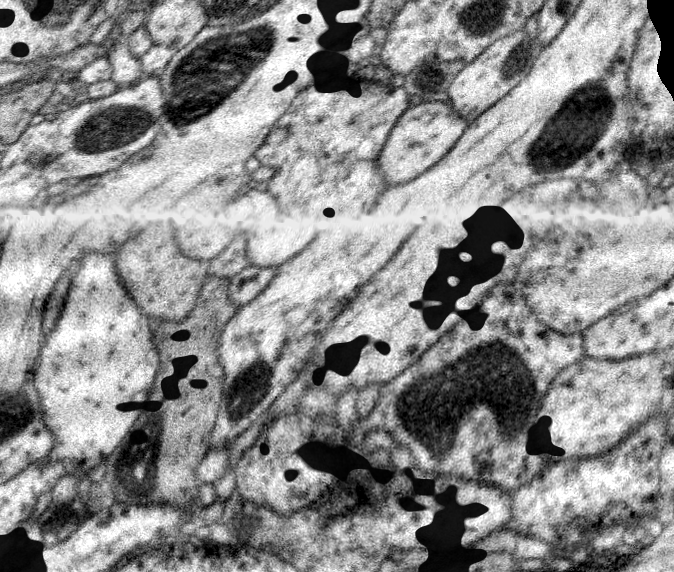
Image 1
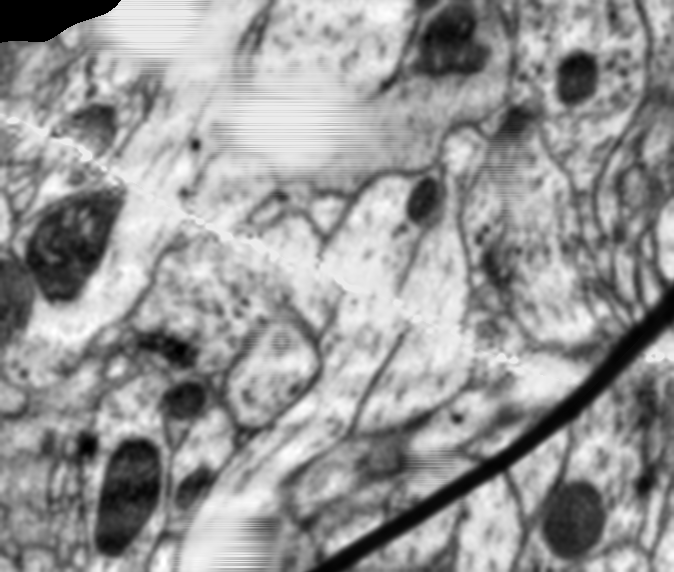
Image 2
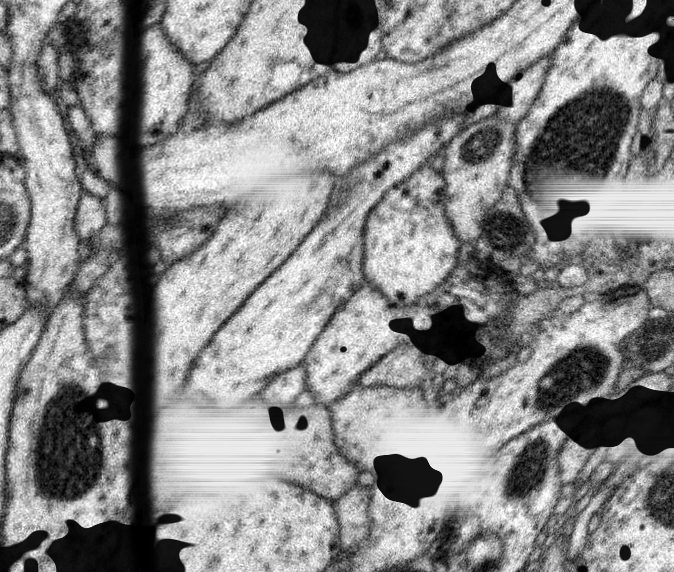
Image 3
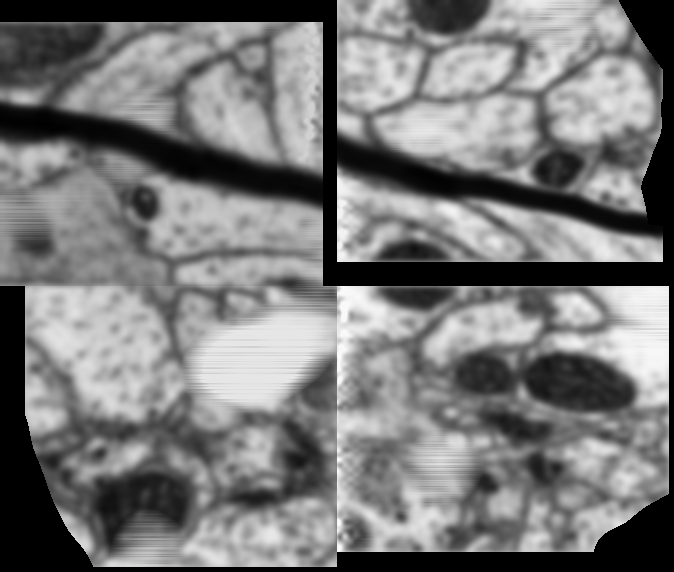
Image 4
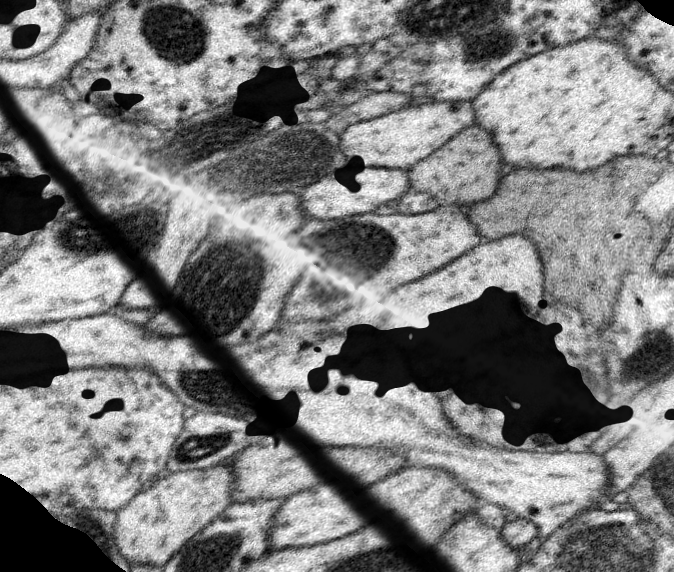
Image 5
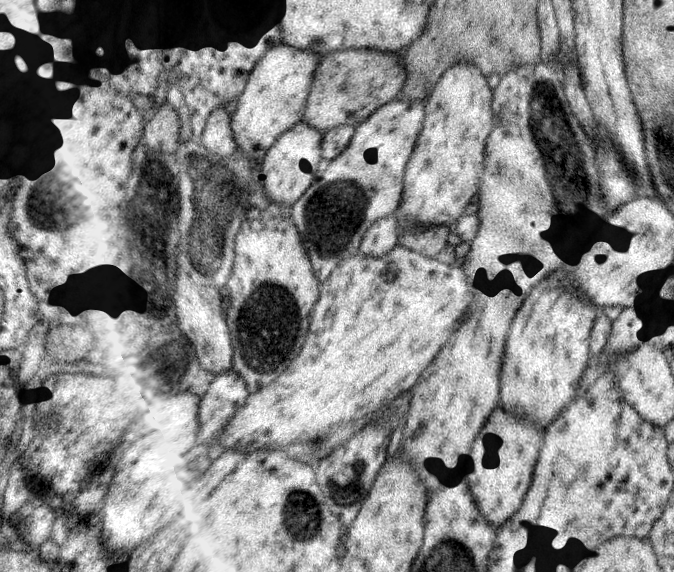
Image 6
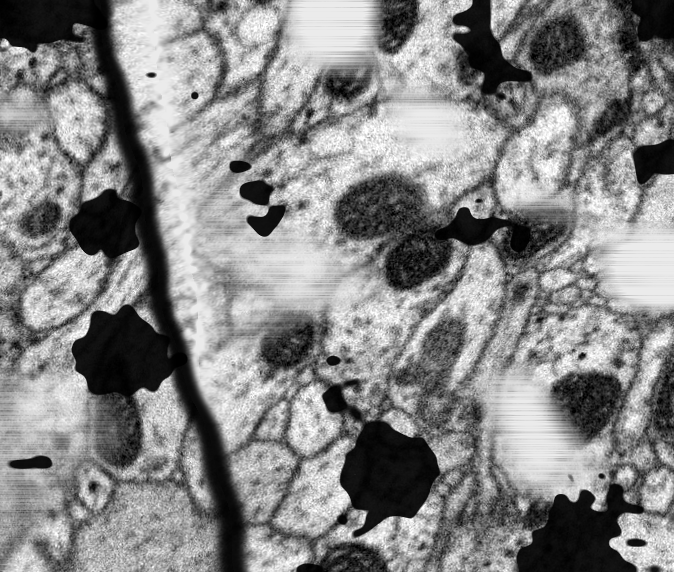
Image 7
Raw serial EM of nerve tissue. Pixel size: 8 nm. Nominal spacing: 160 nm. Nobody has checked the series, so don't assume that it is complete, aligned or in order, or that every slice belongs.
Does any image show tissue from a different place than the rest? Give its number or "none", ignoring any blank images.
none

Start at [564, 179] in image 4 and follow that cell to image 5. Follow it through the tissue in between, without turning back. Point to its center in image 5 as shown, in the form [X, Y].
[207, 439]

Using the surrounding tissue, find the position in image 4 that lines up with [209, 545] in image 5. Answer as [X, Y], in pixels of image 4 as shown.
[543, 72]

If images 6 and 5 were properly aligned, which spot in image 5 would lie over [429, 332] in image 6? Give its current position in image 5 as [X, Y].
[337, 423]

